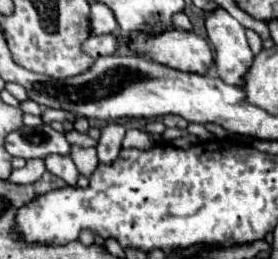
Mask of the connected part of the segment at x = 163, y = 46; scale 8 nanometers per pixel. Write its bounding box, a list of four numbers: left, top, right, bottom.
[131,29,213,75]

